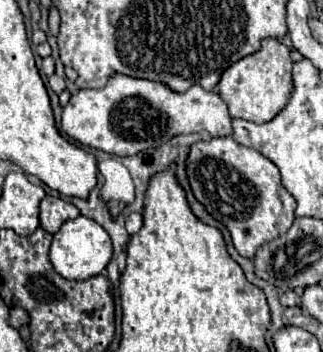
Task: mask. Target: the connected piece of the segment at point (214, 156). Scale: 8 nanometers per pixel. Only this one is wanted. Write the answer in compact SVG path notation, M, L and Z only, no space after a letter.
M231 136L199 140L199 142L191 144L191 150L189 150L189 156L185 162L185 172L187 172L187 180L189 180L193 196L197 198L197 202L203 204L207 214L211 214L217 222L221 222L231 232L233 246L241 256L253 258L261 244L265 244L277 236L283 236L291 228L295 200L283 188L279 168L269 158L259 154L255 148L241 146Z

